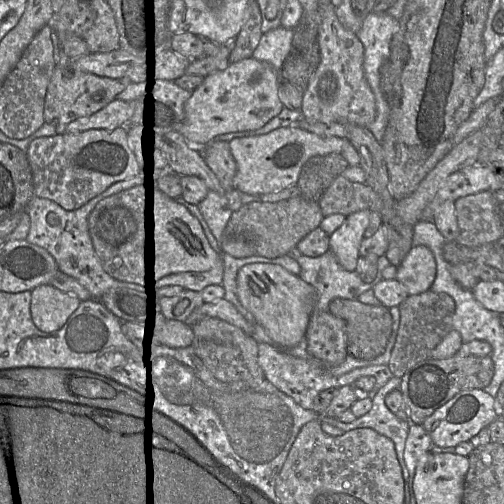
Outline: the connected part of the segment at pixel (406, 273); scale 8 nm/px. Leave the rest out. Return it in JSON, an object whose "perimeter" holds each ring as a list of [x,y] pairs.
{"perimeter":[[[423,245],[413,246],[397,268],[396,280],[406,289],[408,295],[416,295],[431,289],[436,276],[436,263],[431,250]]]}

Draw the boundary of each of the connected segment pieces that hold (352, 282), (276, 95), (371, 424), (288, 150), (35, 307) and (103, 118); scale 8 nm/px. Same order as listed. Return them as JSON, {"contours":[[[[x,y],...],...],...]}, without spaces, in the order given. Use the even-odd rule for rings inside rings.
{"contours":[[[[329,249],[326,253],[319,257],[308,257],[301,255],[297,259],[300,266],[299,277],[306,283],[312,285],[315,289],[316,298],[311,314],[318,314],[329,311],[330,303],[337,299],[358,300],[359,296],[368,290],[372,290],[381,280],[383,280],[382,272],[390,265],[386,255],[382,255],[377,261],[377,274],[370,283],[364,283],[356,271],[347,271],[338,263],[335,255]]],[[[254,57],[232,63],[228,68],[205,77],[185,104],[186,120],[182,134],[187,141],[205,148],[222,134],[251,131],[276,117],[284,105],[280,98],[280,71]]],[[[393,376],[371,397],[372,408],[365,415],[356,418],[350,423],[343,423],[338,418],[328,416],[319,416],[320,421],[329,422],[330,424],[342,429],[343,433],[360,428],[371,428],[377,433],[389,438],[395,446],[397,459],[399,461],[404,486],[407,486],[408,502],[410,503],[410,481],[409,472],[404,460],[405,443],[409,431],[409,420],[402,420],[395,416],[385,403],[386,396],[394,391],[400,390],[401,378]]],[[[293,125],[267,134],[234,138],[229,142],[237,164],[233,188],[244,194],[263,195],[295,186],[302,168],[310,158],[341,153],[346,140],[348,139],[322,137]]],[[[51,284],[39,285],[32,290],[30,314],[35,326],[51,333],[64,325],[80,301]]],[[[114,99],[98,112],[83,118],[79,118],[64,129],[65,133],[76,134],[91,129],[115,130],[124,120],[133,123],[133,111],[128,102]]]]}

